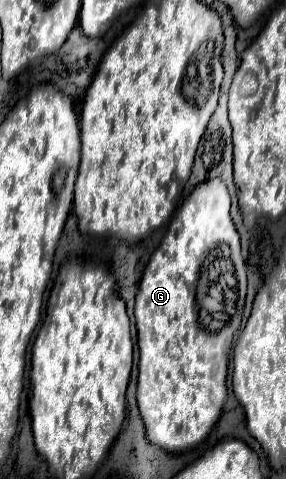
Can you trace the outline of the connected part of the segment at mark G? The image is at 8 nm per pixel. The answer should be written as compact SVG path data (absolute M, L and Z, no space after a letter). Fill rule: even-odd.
M207 179L201 185L197 185L193 189L193 193L183 201L183 205L175 211L171 225L167 229L165 239L161 241L161 245L157 247L157 251L151 255L143 279L139 283L139 293L137 293L137 301L135 301L135 319L137 319L137 337L139 337L139 385L137 385L137 403L139 403L139 411L141 417L145 421L145 429L147 429L147 439L149 443L169 451L169 453L177 453L177 451L187 451L195 445L199 445L215 427L215 423L219 421L219 415L223 411L223 403L227 401L227 365L229 365L229 351L231 351L231 343L233 337L241 325L243 319L243 305L245 305L245 293L247 293L247 273L245 273L245 261L241 255L241 243L239 243L239 233L233 225L233 219L229 215L229 207L231 207L231 197L229 191L225 187L225 183L221 179Z

